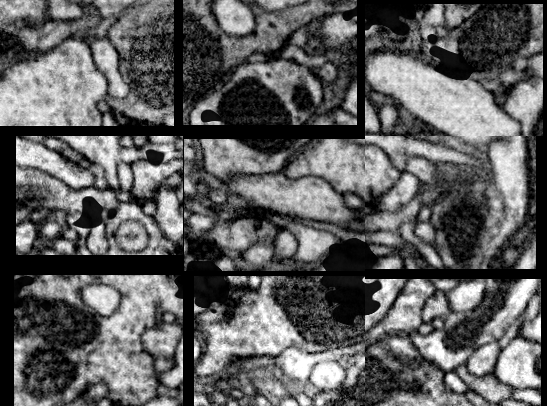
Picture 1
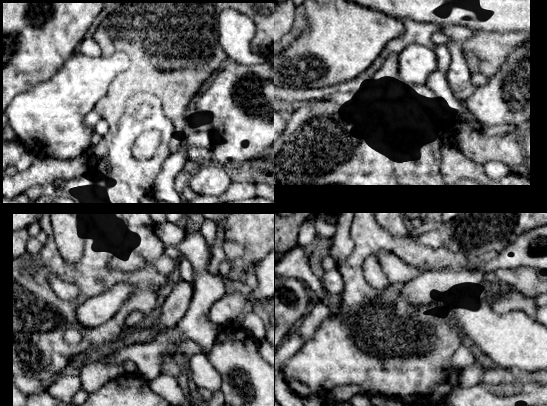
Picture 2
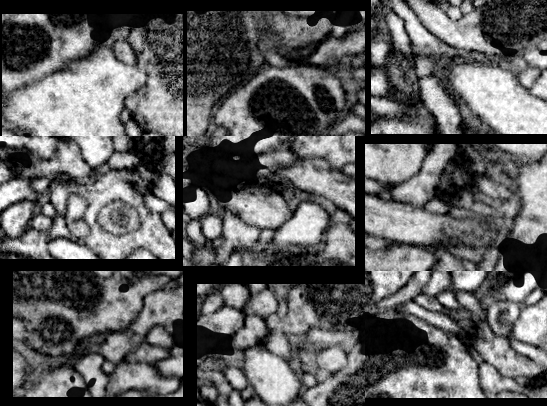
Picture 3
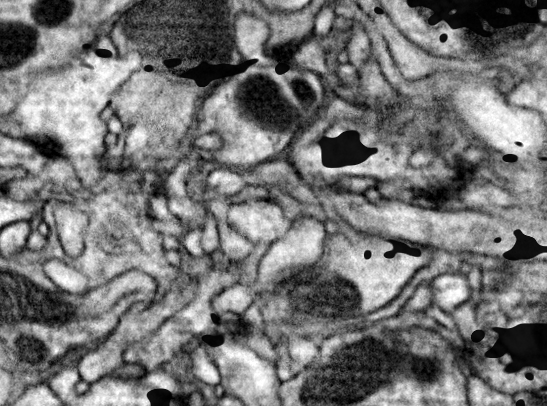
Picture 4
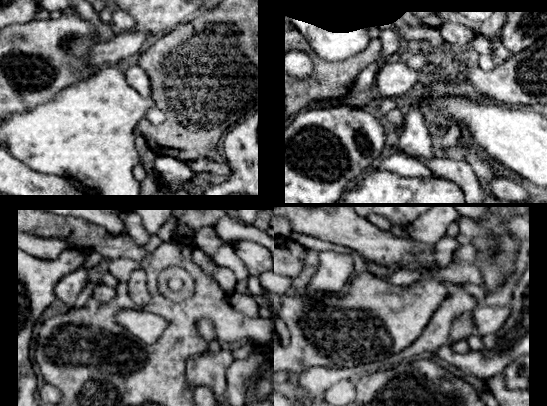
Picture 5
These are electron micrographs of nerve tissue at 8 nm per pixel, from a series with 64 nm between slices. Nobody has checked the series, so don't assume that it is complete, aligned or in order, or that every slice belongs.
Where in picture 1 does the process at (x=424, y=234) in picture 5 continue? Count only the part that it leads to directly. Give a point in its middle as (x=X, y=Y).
(x=403, y=190)

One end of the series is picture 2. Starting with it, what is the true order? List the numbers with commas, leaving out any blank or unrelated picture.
2, 4, 3, 5, 1

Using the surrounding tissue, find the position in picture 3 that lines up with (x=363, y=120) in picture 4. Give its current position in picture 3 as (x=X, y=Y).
(x=384, y=112)

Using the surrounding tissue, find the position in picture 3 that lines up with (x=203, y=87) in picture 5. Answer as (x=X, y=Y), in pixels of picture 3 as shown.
(x=194, y=60)

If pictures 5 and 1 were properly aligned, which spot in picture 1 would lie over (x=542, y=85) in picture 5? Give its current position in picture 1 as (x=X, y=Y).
(x=484, y=55)

